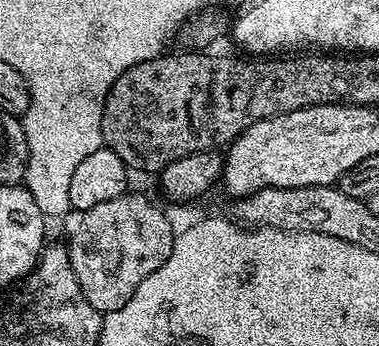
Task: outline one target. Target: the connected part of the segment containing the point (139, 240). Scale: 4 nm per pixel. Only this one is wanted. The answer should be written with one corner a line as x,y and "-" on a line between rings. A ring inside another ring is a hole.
129,192
118,196
118,200
106,200
103,204
94,204
94,208
85,210
69,209
62,219
70,266
74,268
74,276
78,276
78,284
82,288
82,296
94,304
94,308
101,315
109,314
111,310
122,308
130,296
150,276
150,272
158,272
162,264
172,251
172,245
176,239
172,222
147,198
144,194

